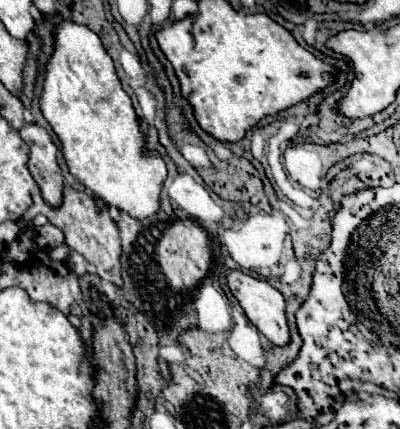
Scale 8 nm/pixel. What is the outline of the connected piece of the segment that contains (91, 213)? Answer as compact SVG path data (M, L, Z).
M64 187L64 199L62 199L62 205L58 209L52 209L42 197L34 197L34 205L20 217L20 221L32 221L38 213L46 215L52 225L62 229L62 233L66 237L66 245L72 251L84 255L88 259L88 263L94 267L94 271L100 279L108 279L116 287L122 287L122 277L120 277L120 253L122 253L120 235L118 235L116 223L108 215L108 209L100 211L96 207L92 195L88 195L84 191L76 191L72 187Z

